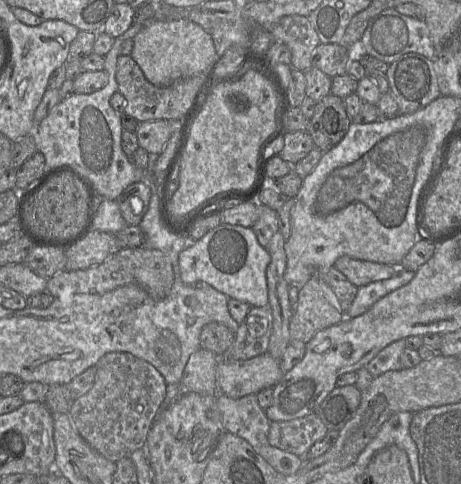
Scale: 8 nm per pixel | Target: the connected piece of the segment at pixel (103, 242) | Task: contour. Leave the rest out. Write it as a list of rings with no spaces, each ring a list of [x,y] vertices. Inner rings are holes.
[[[92,230],[66,250],[68,270],[85,269],[102,263],[121,249],[116,234]]]

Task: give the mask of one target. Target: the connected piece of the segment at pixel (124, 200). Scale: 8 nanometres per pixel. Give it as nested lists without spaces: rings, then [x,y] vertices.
[[[147,182],[129,185],[116,200],[127,225],[139,225],[148,211],[152,188]]]

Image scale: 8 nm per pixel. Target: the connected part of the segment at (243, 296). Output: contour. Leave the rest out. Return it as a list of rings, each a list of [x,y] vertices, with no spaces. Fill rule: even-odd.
[[[220,224],[210,230],[182,250],[178,257],[180,277],[185,284],[203,281],[251,307],[269,305],[266,270],[270,260],[269,252],[260,245],[252,228],[231,224]]]

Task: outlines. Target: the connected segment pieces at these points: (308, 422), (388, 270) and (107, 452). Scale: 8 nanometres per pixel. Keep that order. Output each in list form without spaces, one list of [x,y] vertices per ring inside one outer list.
[[[316,412],[289,421],[271,422],[268,442],[271,446],[304,457],[318,440],[328,432]]]
[[[349,256],[339,257],[334,267],[341,271],[347,279],[357,287],[371,282],[391,278],[397,271],[396,266],[389,264],[358,260]]]
[[[129,352],[107,353],[95,366],[93,386],[73,401],[69,416],[77,432],[89,446],[109,461],[116,463],[124,457],[130,457],[135,450],[145,448],[149,430],[165,399],[167,384],[162,374],[152,364]]]

